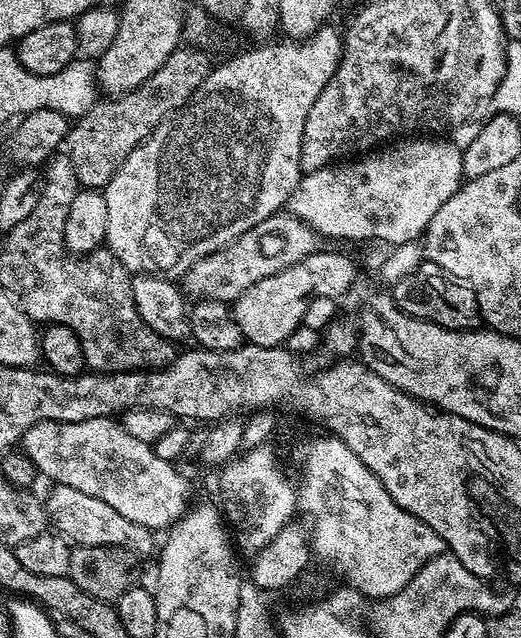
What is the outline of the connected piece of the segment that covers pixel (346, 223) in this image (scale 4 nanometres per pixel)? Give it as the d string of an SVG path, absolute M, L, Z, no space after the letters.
M402 139L386 148L383 148L381 151L367 152L357 159L343 159L333 165L326 165L322 169L317 169L316 171L299 177L298 186L292 191L288 202L289 213L296 219L308 223L308 227L312 227L317 233L321 234L324 239L339 237L342 241L387 241L387 246L390 247L404 244L406 241L419 240L419 238L425 234L432 215L436 215L436 211L440 211L440 207L444 207L444 203L448 203L448 199L452 199L452 195L457 191L459 185L463 184L462 149L455 145L453 140L450 139Z

